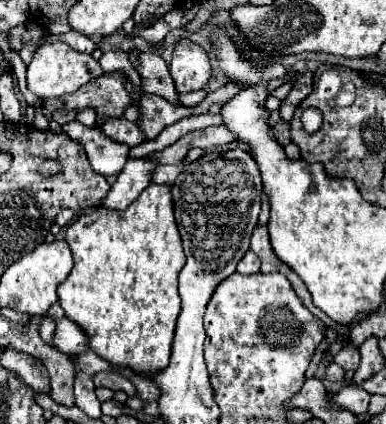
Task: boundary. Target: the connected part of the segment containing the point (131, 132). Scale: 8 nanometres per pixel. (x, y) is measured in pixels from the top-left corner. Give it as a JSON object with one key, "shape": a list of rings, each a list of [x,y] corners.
{"shape":[[[116,118],[112,122],[106,120],[102,124],[102,130],[110,138],[114,138],[116,142],[122,142],[122,144],[126,144],[130,148],[134,148],[134,146],[138,146],[138,144],[142,144],[146,140],[146,136],[142,134],[142,130],[134,122],[128,122],[126,118]]]}

